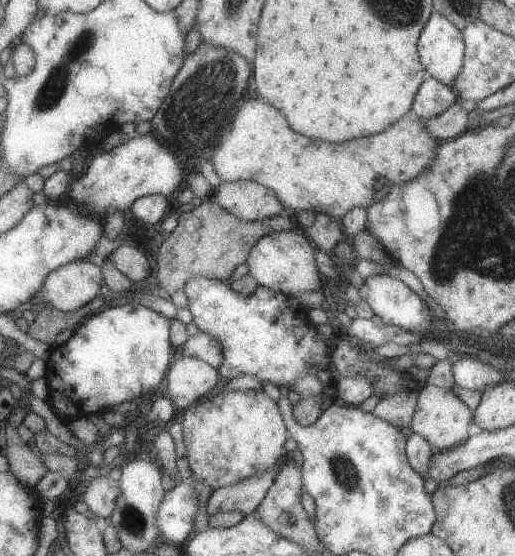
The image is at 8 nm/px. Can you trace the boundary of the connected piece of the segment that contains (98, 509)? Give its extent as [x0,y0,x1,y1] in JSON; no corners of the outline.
[82,476,119,518]

